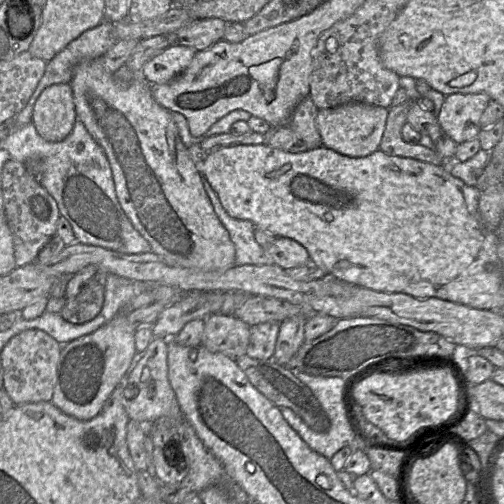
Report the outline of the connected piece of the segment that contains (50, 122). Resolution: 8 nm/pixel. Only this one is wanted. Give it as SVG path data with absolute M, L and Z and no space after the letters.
M70 83L47 87L36 101L32 124L45 140L64 140L72 132L76 120Z

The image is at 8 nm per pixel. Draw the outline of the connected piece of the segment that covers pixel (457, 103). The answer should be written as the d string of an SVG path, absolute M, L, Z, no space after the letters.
M485 93L448 95L438 116L439 125L457 145L478 139L480 119L490 101Z

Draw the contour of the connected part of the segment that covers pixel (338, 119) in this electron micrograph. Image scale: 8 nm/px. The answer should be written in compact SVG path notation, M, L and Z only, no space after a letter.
M357 102L320 109L316 117L316 125L321 135L322 146L349 157L368 156L380 147L388 113L388 108Z

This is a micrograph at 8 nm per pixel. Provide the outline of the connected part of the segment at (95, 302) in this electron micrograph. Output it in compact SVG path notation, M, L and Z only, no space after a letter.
M100 274L82 288L73 299L66 300L60 314L72 324L84 324L94 319L102 310L105 296L104 277Z

